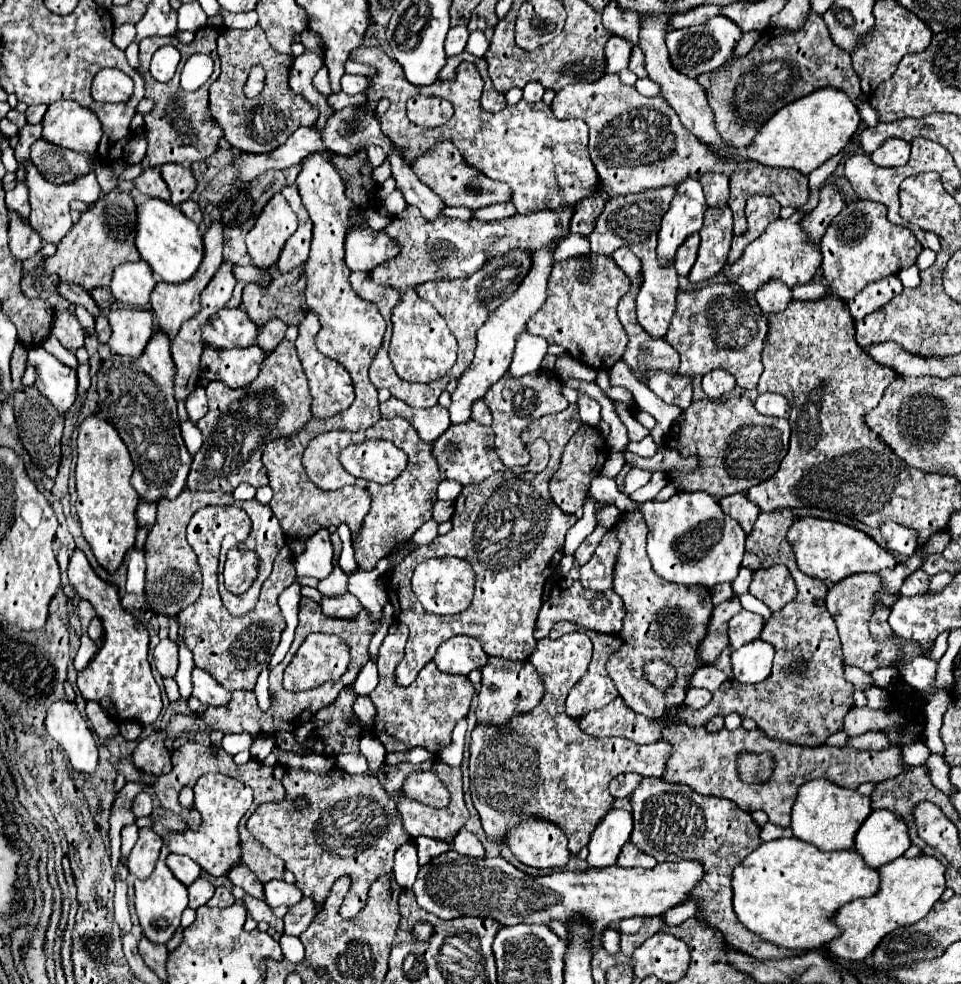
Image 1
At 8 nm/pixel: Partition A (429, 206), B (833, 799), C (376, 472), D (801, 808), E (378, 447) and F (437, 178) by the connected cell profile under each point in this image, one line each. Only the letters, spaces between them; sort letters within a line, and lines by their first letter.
A
B D
C E
F

